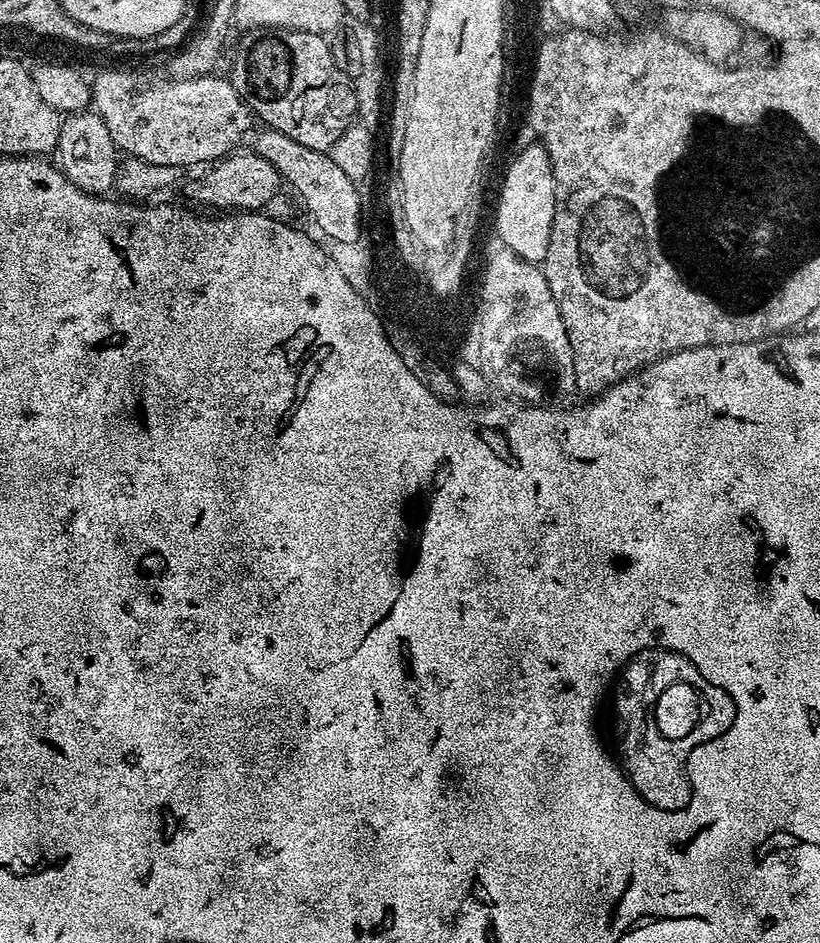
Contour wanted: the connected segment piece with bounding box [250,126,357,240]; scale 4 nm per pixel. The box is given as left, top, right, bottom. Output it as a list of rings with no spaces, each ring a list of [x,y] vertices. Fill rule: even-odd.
[[[267,126],[259,130],[260,133],[256,132],[251,137],[251,151],[266,158],[266,162],[270,162],[270,166],[280,172],[280,179],[287,187],[289,184],[296,188],[307,217],[316,216],[311,223],[324,227],[324,234],[331,232],[332,236],[339,237],[340,240],[352,240],[356,236],[357,201],[353,183],[346,178],[345,171],[340,166],[329,163],[327,152],[310,150],[310,146],[302,146],[302,142],[294,142],[294,138]]]

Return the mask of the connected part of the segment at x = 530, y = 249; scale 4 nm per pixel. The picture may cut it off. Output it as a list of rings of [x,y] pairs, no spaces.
[[[539,142],[524,146],[516,159],[514,174],[508,179],[508,189],[499,194],[496,204],[496,232],[500,235],[499,243],[509,248],[516,256],[523,260],[544,262],[548,260],[548,239],[552,237],[552,223],[556,209],[556,183],[552,173],[552,163],[548,151]]]

